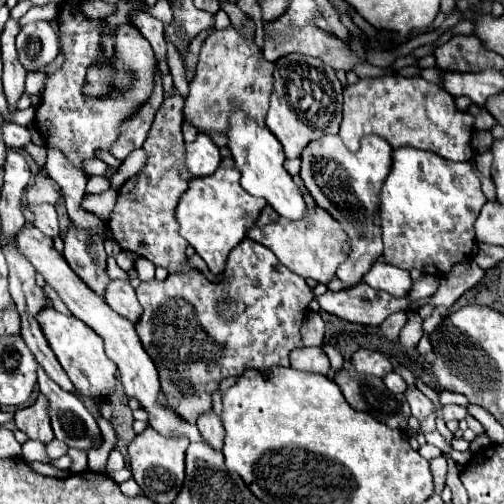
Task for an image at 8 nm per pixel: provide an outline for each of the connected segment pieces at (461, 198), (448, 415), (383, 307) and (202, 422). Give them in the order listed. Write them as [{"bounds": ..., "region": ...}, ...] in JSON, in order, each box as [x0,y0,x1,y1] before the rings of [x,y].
[{"bounds":[381,148,487,276],"region":[[[397,148],[391,154],[393,164],[391,172],[383,182],[381,188],[381,230],[383,230],[383,244],[385,252],[383,258],[387,264],[399,266],[403,270],[417,268],[423,274],[445,276],[455,264],[465,262],[473,254],[475,246],[475,230],[473,224],[487,202],[481,192],[481,180],[473,172],[469,162],[449,162],[435,152],[417,150],[417,148]]]},{"bounds":[441,406,467,422],"region":[[[443,406],[443,412],[441,412],[441,418],[445,422],[449,420],[463,420],[467,416],[467,410],[463,406]]]},{"bounds":[315,282,409,326],"region":[[[365,282],[339,292],[327,290],[323,296],[315,296],[315,300],[325,312],[335,314],[347,322],[367,326],[379,326],[389,314],[407,310],[409,306],[407,298],[393,298],[387,292],[373,290]]]},{"bounds":[197,412,223,450],"region":[[[213,412],[201,414],[197,418],[197,428],[201,430],[207,444],[221,450],[221,446],[223,446],[223,424],[221,424],[221,418],[217,414],[213,414]]]}]

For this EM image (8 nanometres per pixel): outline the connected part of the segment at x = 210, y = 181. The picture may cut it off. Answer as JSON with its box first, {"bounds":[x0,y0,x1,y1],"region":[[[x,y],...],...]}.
{"bounds":[175,158,267,276],"region":[[[223,158],[215,174],[209,178],[193,178],[189,182],[189,188],[183,192],[175,208],[175,218],[179,222],[179,234],[207,262],[209,270],[219,276],[225,270],[229,252],[245,238],[265,204],[267,202],[263,198],[255,198],[241,188],[239,172],[235,170],[231,158]]]}

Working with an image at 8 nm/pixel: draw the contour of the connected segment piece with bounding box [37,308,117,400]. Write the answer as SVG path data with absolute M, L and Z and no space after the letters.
M55 308L41 310L41 314L37 318L39 318L39 326L41 326L41 330L43 330L43 334L45 334L51 350L55 352L59 364L63 366L63 370L67 372L67 376L75 384L75 388L83 396L91 396L95 400L107 398L109 396L109 390L115 388L115 372L117 372L117 366L105 354L103 340L87 324L79 322L75 316L61 314Z

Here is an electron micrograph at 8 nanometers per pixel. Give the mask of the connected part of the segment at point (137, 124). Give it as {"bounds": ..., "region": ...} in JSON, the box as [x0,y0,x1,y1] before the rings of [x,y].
{"bounds":[111,70,163,160],"region":[[[157,70],[157,78],[155,78],[155,90],[151,94],[151,98],[143,104],[143,108],[139,110],[139,114],[135,114],[135,118],[127,120],[123,124],[123,130],[121,130],[121,136],[119,140],[115,142],[115,146],[111,148],[111,154],[119,160],[125,160],[127,154],[131,154],[135,148],[141,148],[143,142],[147,140],[147,134],[151,130],[151,124],[153,124],[153,118],[159,110],[163,102],[163,88],[161,88],[161,76],[159,76],[159,70]]]}

